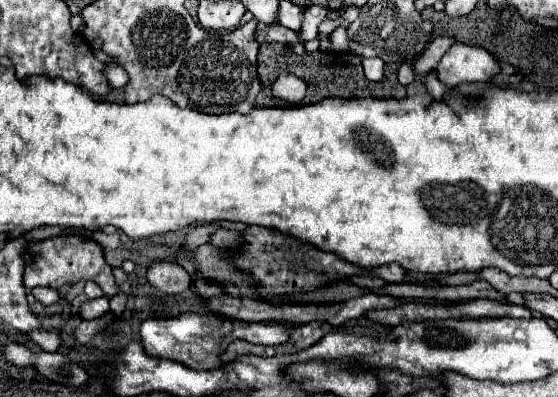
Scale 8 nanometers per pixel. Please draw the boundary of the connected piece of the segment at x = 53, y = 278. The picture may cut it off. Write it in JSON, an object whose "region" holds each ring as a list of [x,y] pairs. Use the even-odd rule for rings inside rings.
{"region":[[[59,235],[59,237],[45,239],[45,241],[25,243],[21,255],[25,263],[25,287],[27,289],[33,289],[33,287],[59,289],[65,283],[73,285],[79,281],[95,281],[103,289],[105,297],[113,297],[119,293],[113,271],[103,257],[103,249],[93,239],[79,237],[79,235]]]}

